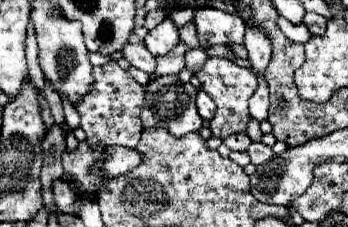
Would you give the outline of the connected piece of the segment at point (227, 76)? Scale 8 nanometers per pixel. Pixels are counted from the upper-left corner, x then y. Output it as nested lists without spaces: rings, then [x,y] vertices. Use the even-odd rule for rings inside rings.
[[[211,57],[211,59],[205,61],[205,65],[201,67],[201,71],[197,73],[197,79],[201,81],[201,89],[217,105],[215,117],[209,121],[209,129],[211,129],[213,137],[225,139],[229,135],[243,133],[247,129],[249,119],[251,119],[249,109],[247,109],[247,101],[253,95],[253,91],[257,89],[257,77],[255,77],[255,73],[251,69],[247,69],[247,67],[239,67],[239,65],[231,63],[229,59]]]

